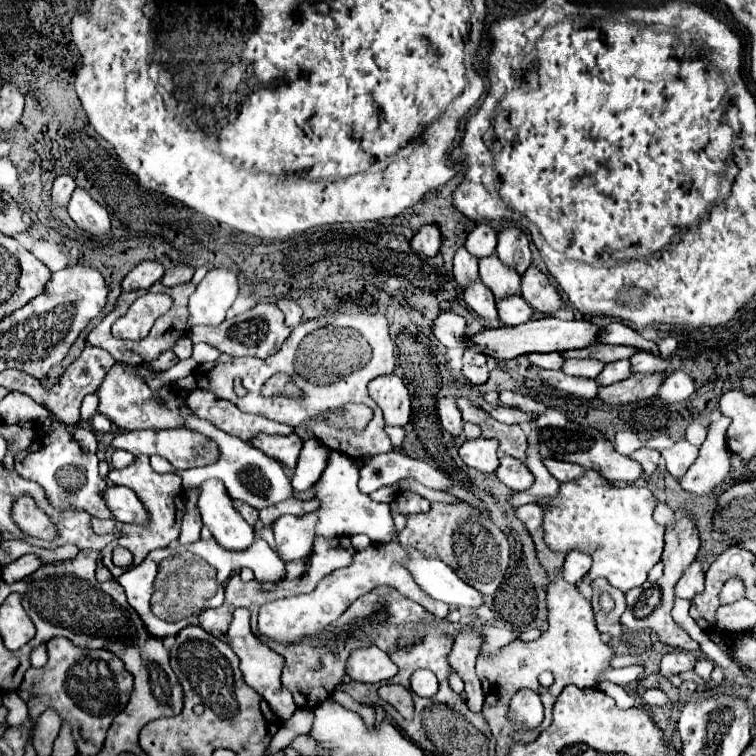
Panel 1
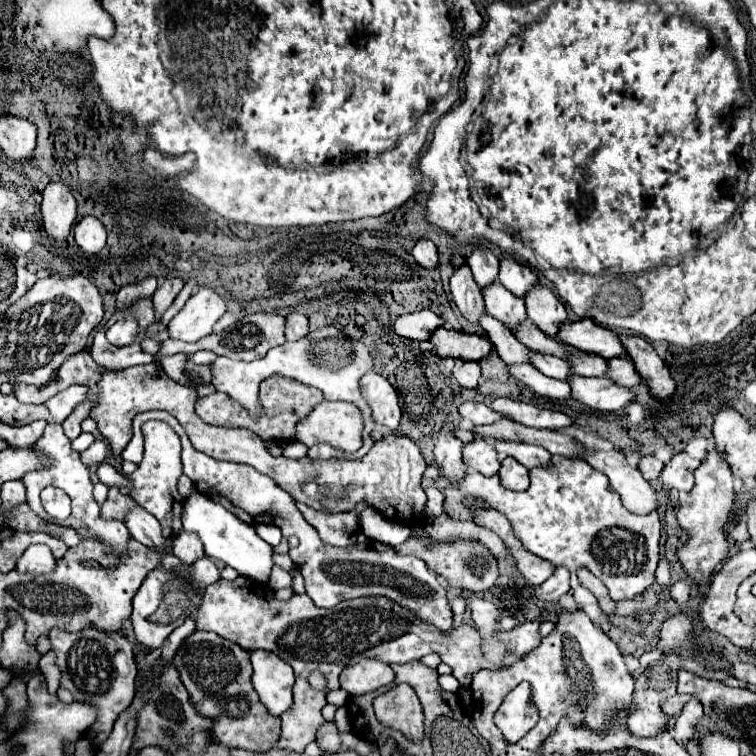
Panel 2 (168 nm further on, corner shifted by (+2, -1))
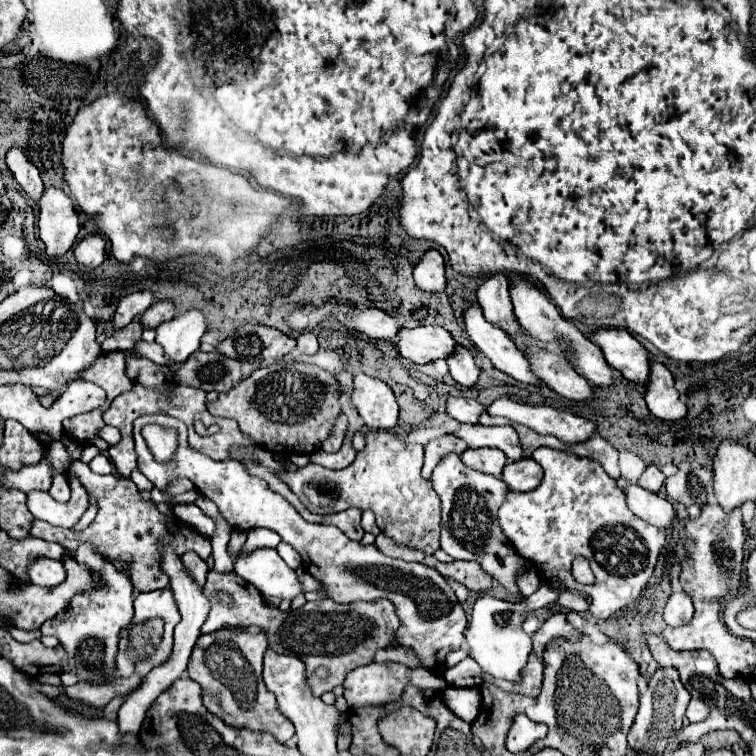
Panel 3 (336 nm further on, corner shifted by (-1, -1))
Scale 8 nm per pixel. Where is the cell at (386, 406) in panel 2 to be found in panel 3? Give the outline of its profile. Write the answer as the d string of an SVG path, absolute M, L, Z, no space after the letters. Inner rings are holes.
M358 373L354 377L352 401L360 417L372 429L394 429L398 423L398 403L392 389L374 377Z

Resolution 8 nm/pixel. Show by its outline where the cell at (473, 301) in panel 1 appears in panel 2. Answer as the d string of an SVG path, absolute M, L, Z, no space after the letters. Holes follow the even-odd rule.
M483 315L483 319L479 323L485 329L489 341L493 343L497 355L505 363L529 363L529 349L523 343L519 343L517 339L513 339L515 335L511 331L507 331L501 321L497 321L489 315Z

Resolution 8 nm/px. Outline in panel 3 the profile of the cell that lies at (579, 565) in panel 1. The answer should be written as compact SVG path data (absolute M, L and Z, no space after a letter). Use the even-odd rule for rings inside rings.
M544 581L536 593L532 593L528 599L524 599L520 603L508 603L502 599L494 599L492 595L480 597L474 603L472 619L468 625L468 645L470 645L472 657L478 661L482 671L490 673L496 679L520 681L520 669L526 665L528 653L532 649L530 635L526 635L522 631L522 621L526 619L526 615L530 611L552 605L560 597L560 593L564 593L564 591L568 591L568 589L562 583Z

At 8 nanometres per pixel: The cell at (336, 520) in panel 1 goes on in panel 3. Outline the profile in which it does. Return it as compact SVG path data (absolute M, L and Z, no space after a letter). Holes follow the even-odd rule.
M250 529L244 549L252 551L258 547L276 547L280 541L282 541L282 537L272 529Z

